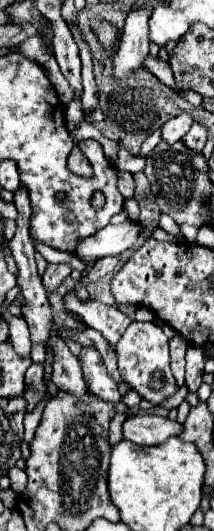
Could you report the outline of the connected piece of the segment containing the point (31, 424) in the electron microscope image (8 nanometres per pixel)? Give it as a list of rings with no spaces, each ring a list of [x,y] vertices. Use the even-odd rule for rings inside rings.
[[[39,405],[39,409],[35,409],[35,413],[29,413],[29,415],[24,416],[24,441],[28,444],[31,443],[31,439],[33,439],[33,435],[35,435],[35,429],[37,429],[37,425],[39,425],[39,421],[41,421],[43,407],[45,407],[45,405]]]

